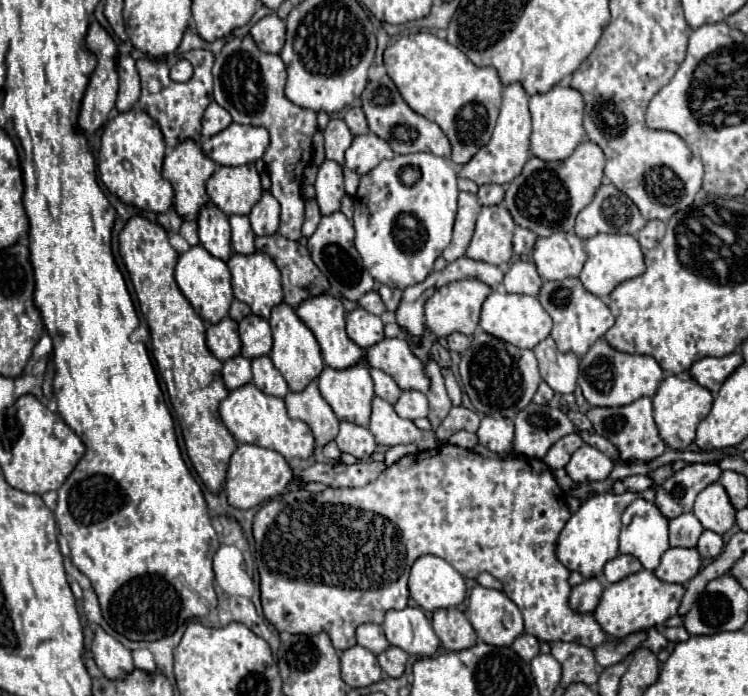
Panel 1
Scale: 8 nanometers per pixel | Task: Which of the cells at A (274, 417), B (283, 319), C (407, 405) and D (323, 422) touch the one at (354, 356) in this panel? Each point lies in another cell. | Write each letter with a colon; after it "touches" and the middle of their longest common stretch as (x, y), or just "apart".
A: apart
B: touches (313, 334)
C: apart
D: apart

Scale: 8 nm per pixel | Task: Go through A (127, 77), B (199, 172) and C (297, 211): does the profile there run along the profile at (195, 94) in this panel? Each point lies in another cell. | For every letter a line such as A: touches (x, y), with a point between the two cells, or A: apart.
A: touches (139, 82)
B: touches (182, 142)
C: touches (213, 78)

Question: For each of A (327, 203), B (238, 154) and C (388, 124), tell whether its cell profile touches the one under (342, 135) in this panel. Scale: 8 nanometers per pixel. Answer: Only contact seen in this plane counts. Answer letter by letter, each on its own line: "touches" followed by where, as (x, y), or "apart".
A: touches (333, 161)
B: apart
C: apart

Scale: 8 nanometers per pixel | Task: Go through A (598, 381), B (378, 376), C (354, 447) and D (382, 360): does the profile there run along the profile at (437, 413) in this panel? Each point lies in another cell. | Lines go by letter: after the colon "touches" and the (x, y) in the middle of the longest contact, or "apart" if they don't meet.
A: apart
B: apart
C: apart
D: touches (428, 378)

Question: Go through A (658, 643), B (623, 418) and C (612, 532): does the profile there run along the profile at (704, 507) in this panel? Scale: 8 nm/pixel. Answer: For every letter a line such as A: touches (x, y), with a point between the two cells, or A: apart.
A: apart
B: apart
C: apart

